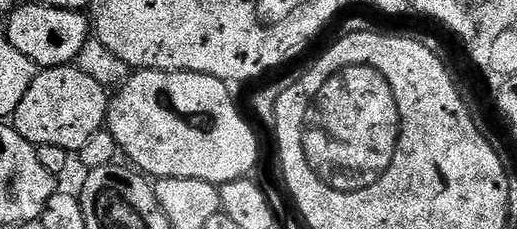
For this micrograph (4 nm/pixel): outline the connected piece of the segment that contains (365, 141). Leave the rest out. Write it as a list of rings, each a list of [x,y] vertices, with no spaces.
[[[348,63],[332,71],[308,99],[300,123],[300,151],[314,177],[334,193],[356,195],[388,177],[388,77],[372,63]]]

